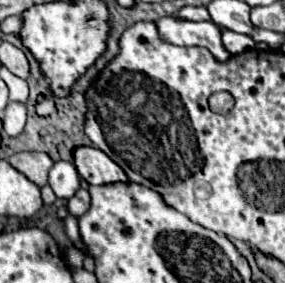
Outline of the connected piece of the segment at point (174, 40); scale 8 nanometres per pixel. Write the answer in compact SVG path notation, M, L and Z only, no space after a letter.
M174 16L160 18L156 22L158 34L162 40L174 46L204 46L212 52L213 56L220 62L231 57L220 40L220 30L214 22L188 22Z

